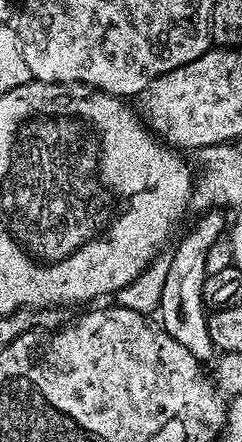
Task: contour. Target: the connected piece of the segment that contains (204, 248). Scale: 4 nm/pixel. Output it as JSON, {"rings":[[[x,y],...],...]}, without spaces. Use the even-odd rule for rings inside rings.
{"rings":[[[208,210],[192,224],[192,229],[181,238],[175,241],[176,249],[170,252],[168,261],[170,270],[166,270],[166,282],[162,286],[162,298],[158,309],[159,327],[163,328],[174,342],[179,342],[181,346],[186,346],[194,358],[201,362],[208,362],[217,355],[217,348],[212,344],[210,330],[208,329],[209,313],[204,306],[204,295],[202,286],[208,277],[206,258],[212,249],[221,243],[220,235],[225,235],[226,220],[220,210]]]}

